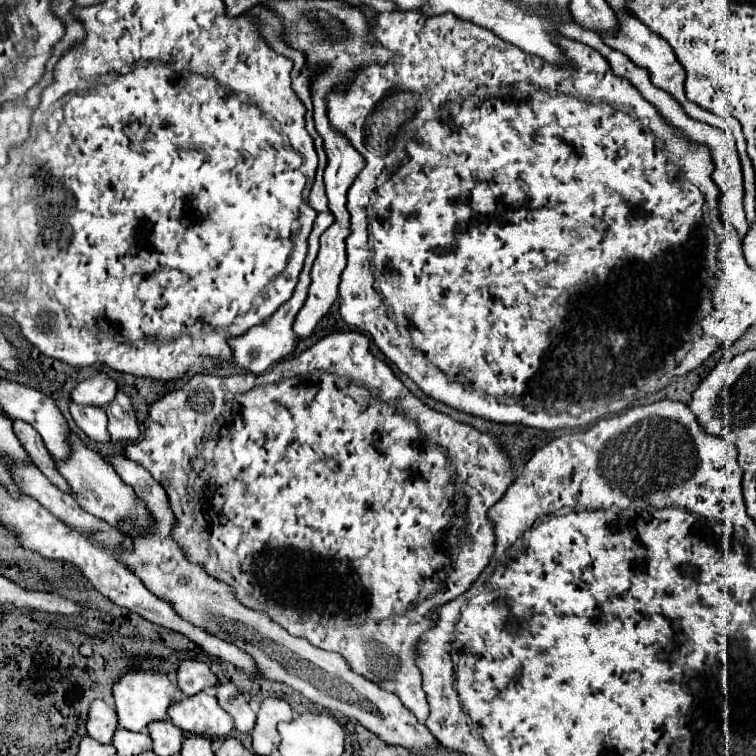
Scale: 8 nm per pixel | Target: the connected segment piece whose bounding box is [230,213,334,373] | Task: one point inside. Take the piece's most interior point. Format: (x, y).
(256, 350)

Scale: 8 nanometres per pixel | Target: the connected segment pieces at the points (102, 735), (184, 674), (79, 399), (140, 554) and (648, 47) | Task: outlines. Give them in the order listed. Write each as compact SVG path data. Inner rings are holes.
M96 699L90 707L90 717L86 723L88 735L100 743L112 743L116 727L118 727L118 717L114 707L102 699Z
M184 661L178 669L178 687L188 697L200 693L204 687L216 687L216 685L218 685L216 675L202 661Z
M96 373L94 377L82 381L72 391L72 401L78 405L94 405L94 407L106 407L114 395L118 393L116 383L104 373Z
M128 457L106 459L116 467L116 473L124 479L124 483L128 483L134 489L136 497L148 503L148 509L156 519L152 535L146 535L144 539L132 539L134 551L128 555L120 555L120 561L128 569L138 573L138 577L152 593L160 595L162 599L168 599L176 607L176 611L180 611L180 615L184 615L190 623L196 623L198 627L208 627L208 631L212 631L220 639L228 639L230 643L236 643L240 649L248 651L256 659L256 663L260 663L260 667L264 667L264 671L272 675L272 679L290 685L312 703L318 703L330 711L338 711L344 717L358 719L366 729L374 731L384 743L402 745L414 753L424 753L426 749L438 745L428 727L422 725L394 693L382 691L370 679L354 673L340 653L318 649L308 639L290 635L264 611L244 607L236 599L234 589L210 577L200 563L188 561L178 543L172 539L176 517L170 509L170 501L164 487L156 483L156 479L152 479L152 475L144 471L144 467L140 467Z
M628 13L618 15L618 21L620 21L620 31L616 33L616 37L604 35L604 43L610 45L610 47L616 49L616 51L628 55L636 65L648 69L652 83L654 83L656 87L668 91L668 93L682 105L682 109L686 111L688 117L692 117L692 119L696 119L696 121L706 121L706 123L710 123L710 117L716 117L716 115L704 111L702 107L698 107L696 103L692 103L692 101L686 99L686 95L684 95L686 71L684 71L684 67L680 65L680 61L676 59L672 47L668 47L668 43L664 43L664 39L660 39L658 35L652 35L652 31L648 31L648 27L644 27L644 23L640 23L636 17L628 15Z

